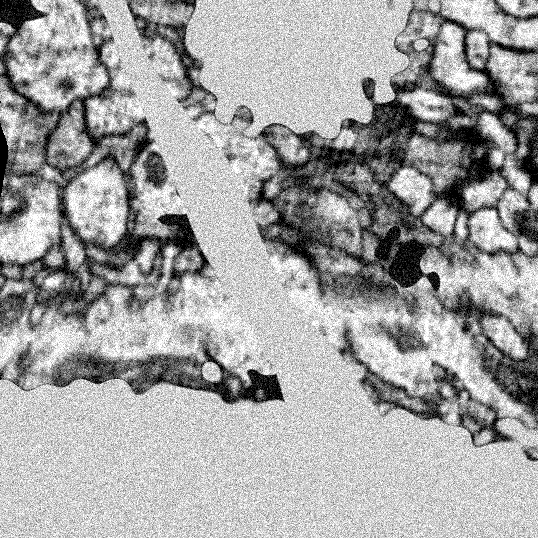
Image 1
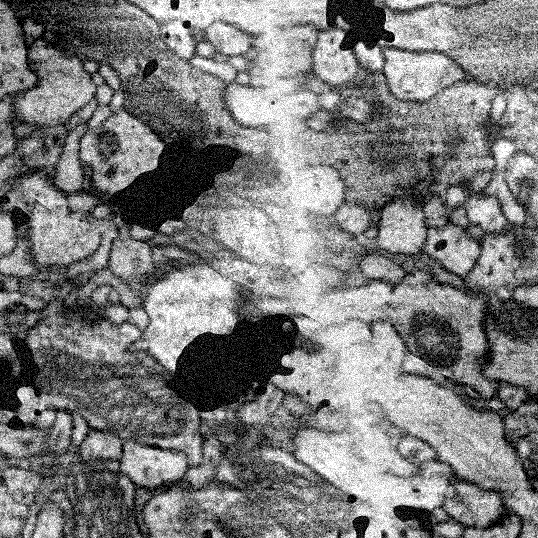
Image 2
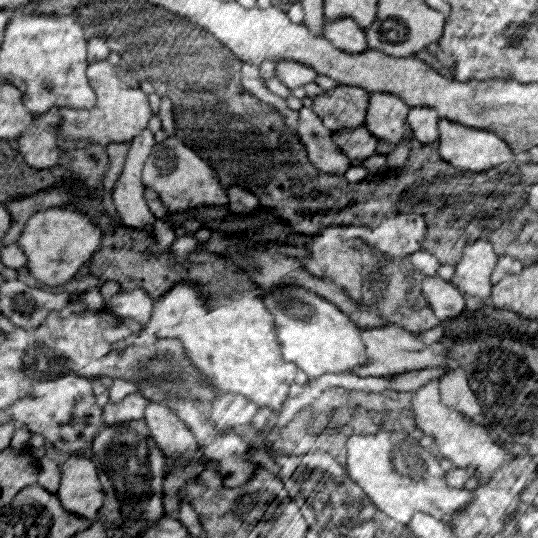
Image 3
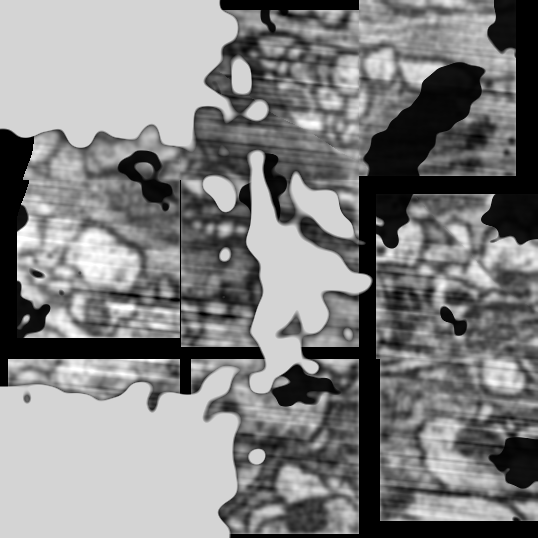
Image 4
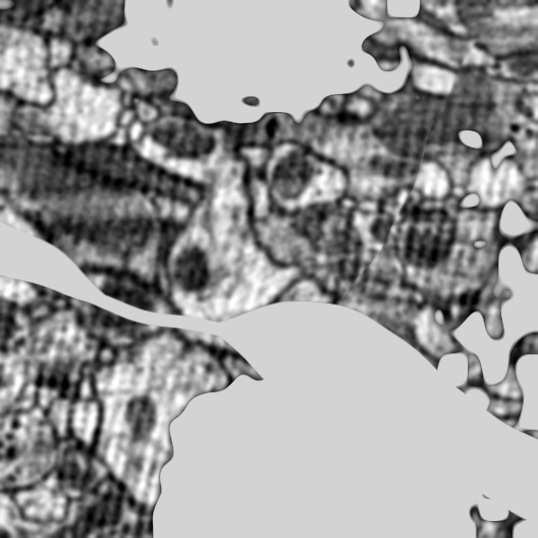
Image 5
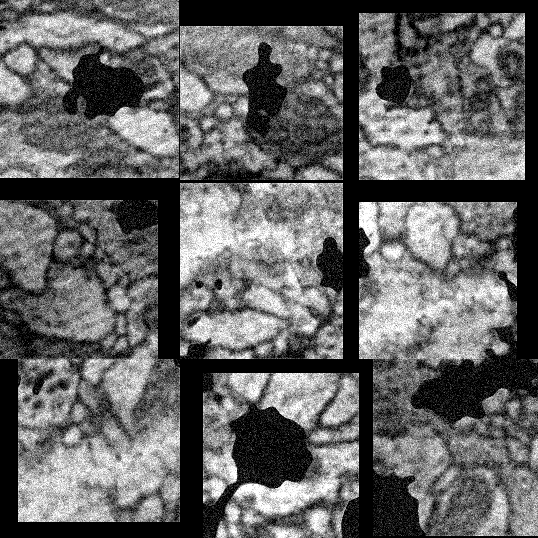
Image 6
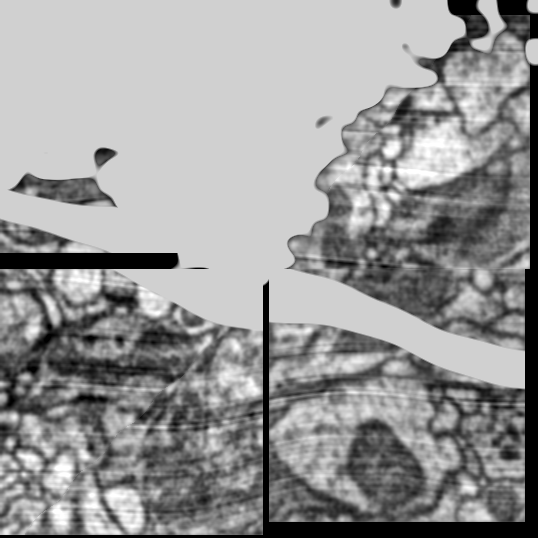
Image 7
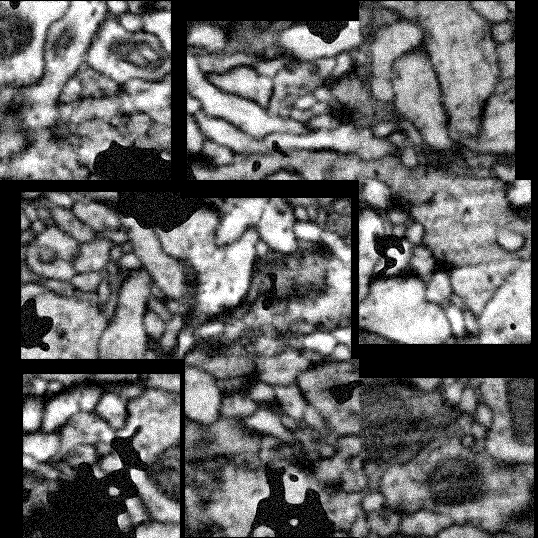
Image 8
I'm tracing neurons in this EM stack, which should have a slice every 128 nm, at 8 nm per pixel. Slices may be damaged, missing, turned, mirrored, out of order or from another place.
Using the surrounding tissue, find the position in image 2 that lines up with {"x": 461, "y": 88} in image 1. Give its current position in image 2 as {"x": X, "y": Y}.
{"x": 362, "y": 86}

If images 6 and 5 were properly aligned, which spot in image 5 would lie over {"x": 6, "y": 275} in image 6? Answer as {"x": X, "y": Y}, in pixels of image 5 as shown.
{"x": 8, "y": 97}

